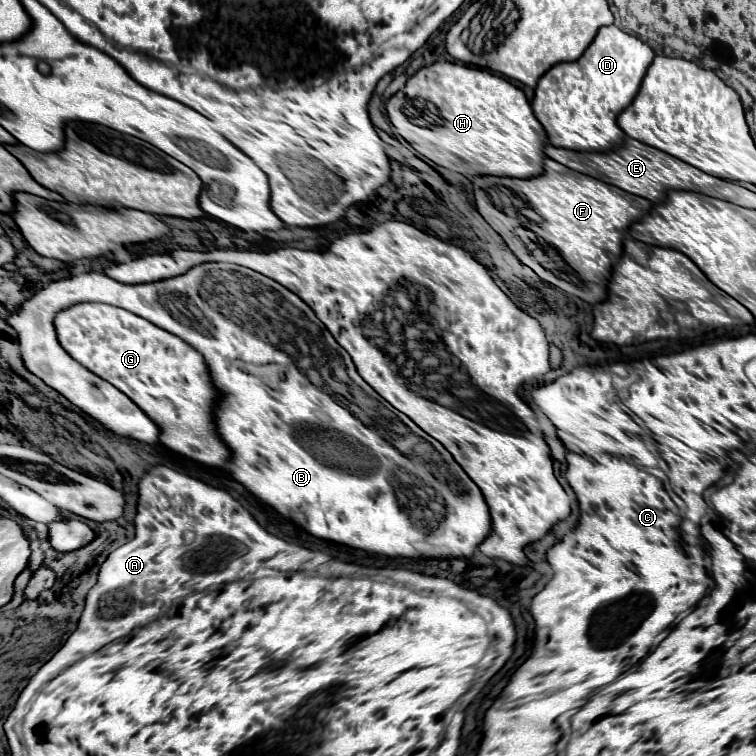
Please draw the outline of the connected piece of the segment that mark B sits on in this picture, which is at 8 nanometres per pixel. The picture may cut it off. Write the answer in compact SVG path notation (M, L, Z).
M88 271L48 283L6 317L6 323L18 335L24 367L66 397L100 429L146 445L154 445L158 441L156 425L144 417L144 413L132 405L124 393L78 365L60 347L52 325L54 315L76 303L106 303L122 307L148 319L160 329L178 335L182 341L198 349L206 359L214 385L220 393L224 393L220 397L216 417L220 437L232 451L228 473L250 495L272 507L278 515L290 519L290 509L302 513L306 521L300 523L300 529L308 535L366 553L410 559L472 559L476 547L490 535L490 515L480 489L460 469L442 443L424 433L416 423L408 421L404 413L396 411L382 397L376 397L376 393L372 393L372 389L368 389L368 385L358 377L352 361L338 361L338 373L316 381L316 371L296 369L296 361L288 357L288 343L274 347L274 343L266 343L252 335L250 329L246 333L246 329L240 329L236 321L220 317L220 313L216 313L216 309L212 309L212 305L208 305L196 289L168 293L168 301L158 301L158 293L154 297L152 285L124 285L100 271Z

